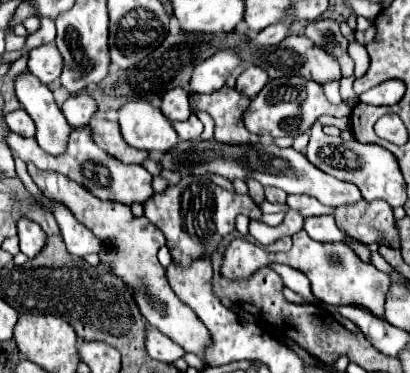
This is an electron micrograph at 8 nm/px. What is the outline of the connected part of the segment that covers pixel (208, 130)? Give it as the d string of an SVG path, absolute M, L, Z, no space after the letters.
M196 111L196 117L204 123L202 139L212 139L212 135L214 135L214 121L212 121L212 117L208 113L204 113L204 111Z

